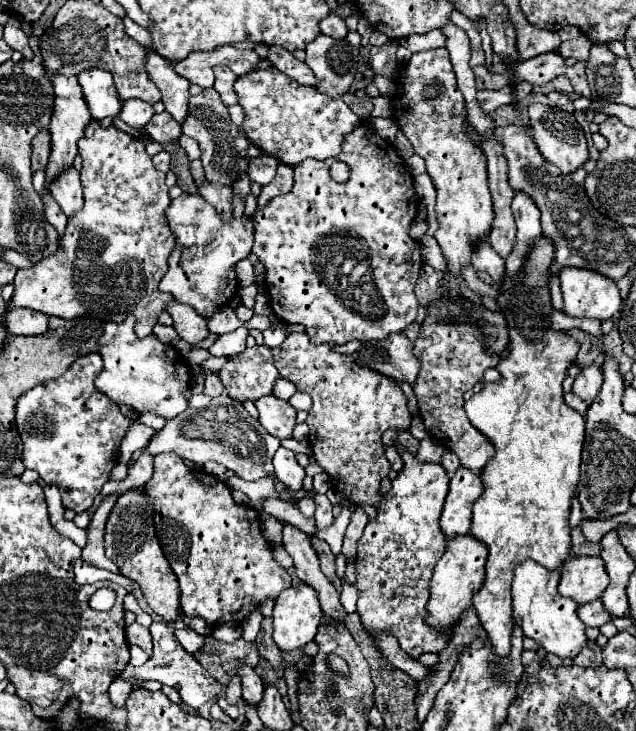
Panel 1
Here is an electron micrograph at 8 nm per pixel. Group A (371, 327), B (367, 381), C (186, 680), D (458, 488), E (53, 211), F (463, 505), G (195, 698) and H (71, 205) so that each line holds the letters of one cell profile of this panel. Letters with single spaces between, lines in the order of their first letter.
A
B
C G
D F
E
H

